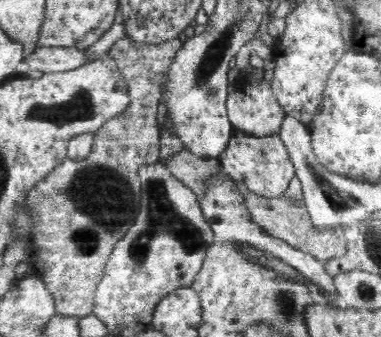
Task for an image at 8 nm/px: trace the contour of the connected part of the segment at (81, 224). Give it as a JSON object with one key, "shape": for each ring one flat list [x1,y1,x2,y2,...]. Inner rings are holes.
{"shape":[[120,40,109,56,114,57,129,84,130,104,95,132,90,154,84,160,66,159,34,190,24,204,28,221,29,258,32,276,46,283,55,296,58,315,87,317,93,314,95,292,105,264,119,240,139,213,139,170,160,163,160,84,184,40,162,46,137,46]]}

